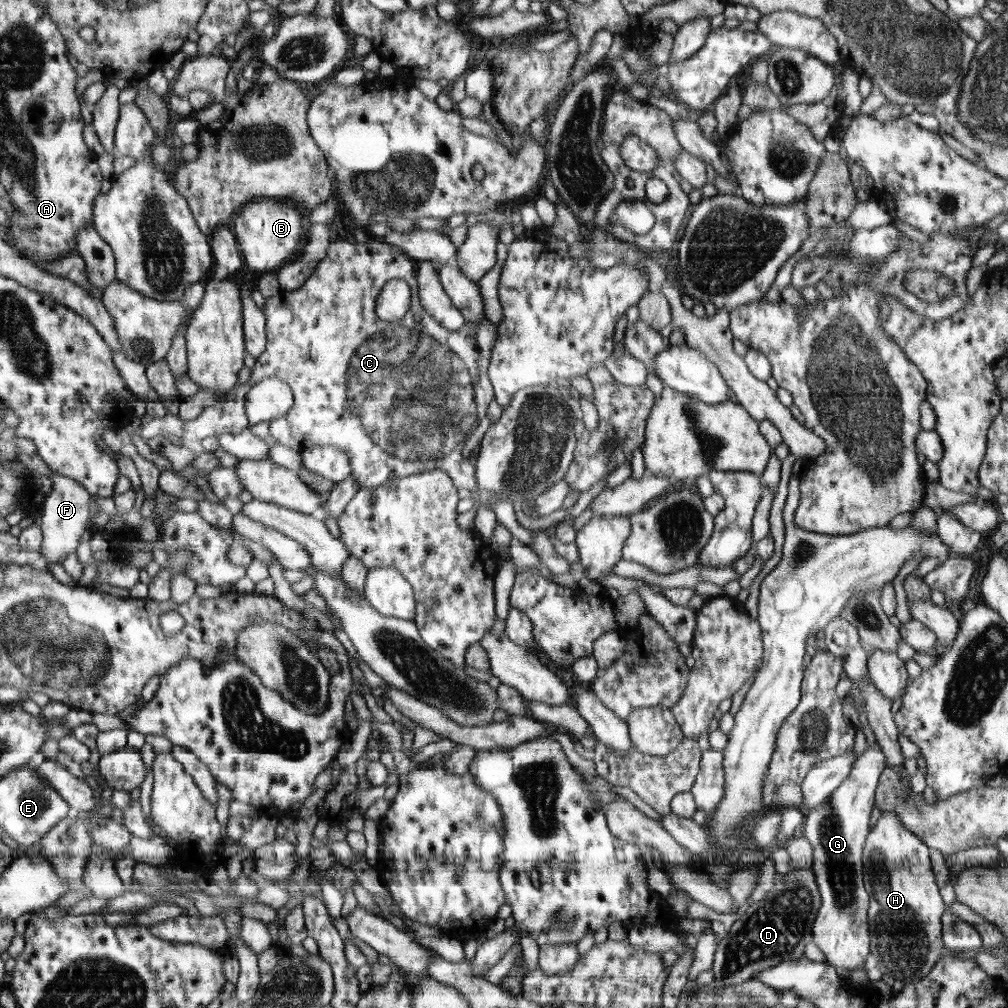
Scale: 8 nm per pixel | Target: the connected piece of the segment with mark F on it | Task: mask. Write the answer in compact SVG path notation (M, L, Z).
M54 471L51 478L54 481L52 491L46 495L43 502L42 518L40 518L40 529L42 530L42 546L39 550L44 557L38 565L47 571L47 567L61 564L69 554L76 553L80 546L80 537L90 529L91 517L91 493L86 490L74 478L62 476Z

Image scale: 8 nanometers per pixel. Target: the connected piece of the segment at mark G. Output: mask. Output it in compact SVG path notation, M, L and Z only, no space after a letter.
M877 743L870 747L852 765L850 774L844 782L816 809L804 811L804 837L810 839L813 850L813 866L816 882L821 894L821 907L813 922L814 944L824 952L827 963L835 969L846 969L849 972L855 968L864 967L870 960L870 929L868 924L868 909L871 896L863 883L863 848L867 834L868 823L875 802L875 790L877 789L880 775L887 767L887 760L881 746Z

